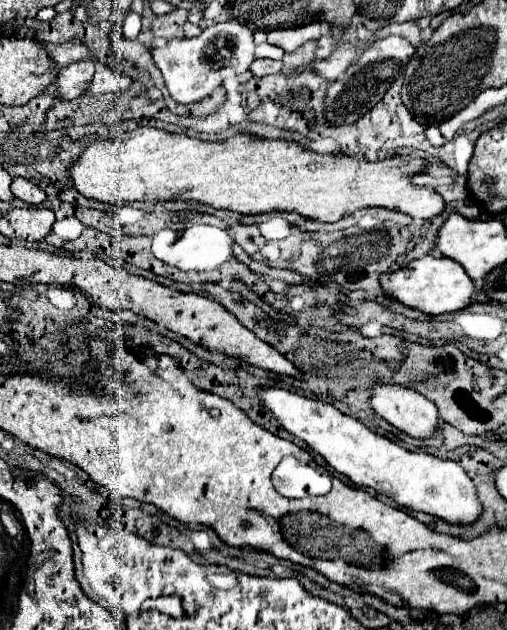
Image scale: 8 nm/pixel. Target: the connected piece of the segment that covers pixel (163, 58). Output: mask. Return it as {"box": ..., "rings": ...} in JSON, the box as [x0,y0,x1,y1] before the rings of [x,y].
{"box":[154,21,254,103],"rings":[[[240,21],[214,23],[206,27],[198,37],[192,39],[154,39],[154,61],[164,75],[164,83],[178,103],[196,103],[208,97],[216,87],[224,83],[226,77],[234,77],[250,69],[254,61],[254,31]]]}

